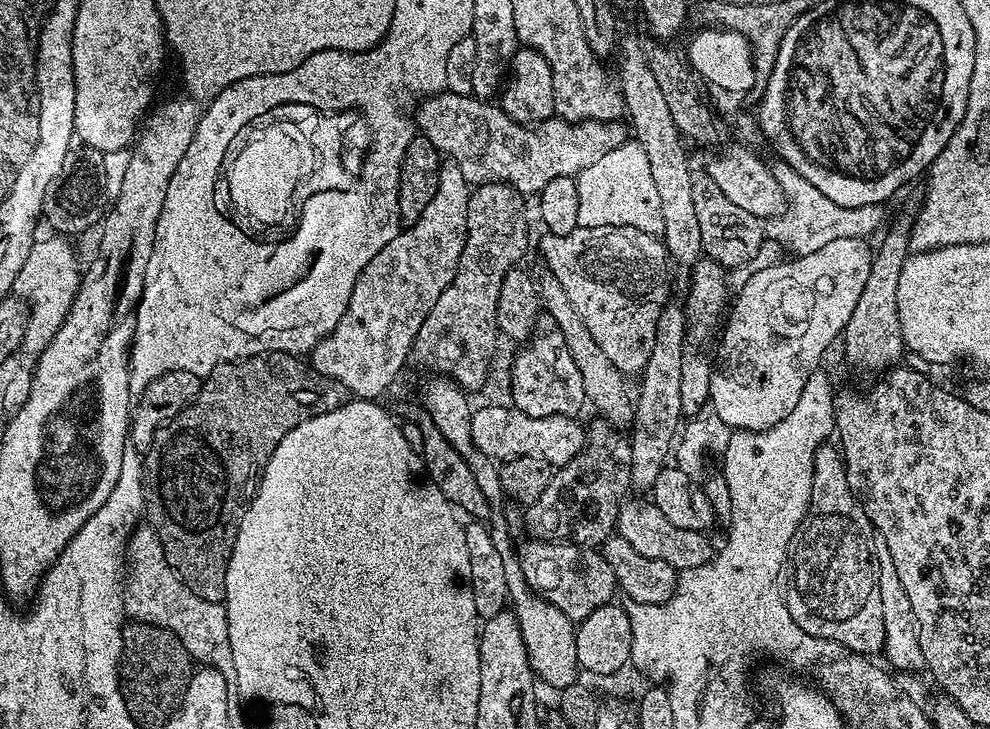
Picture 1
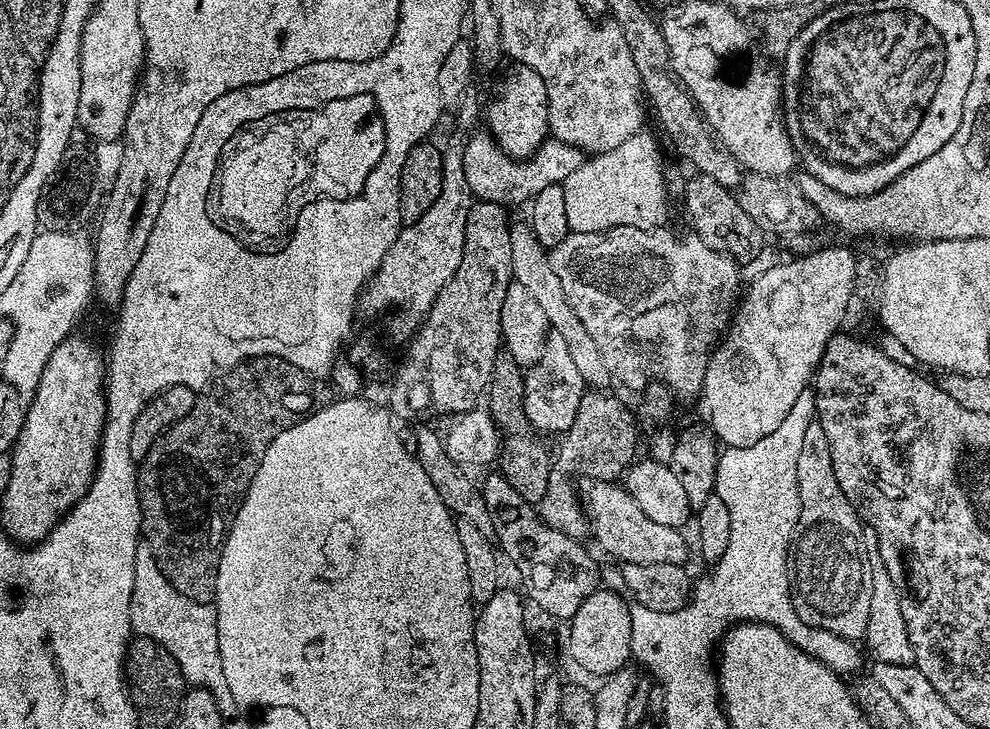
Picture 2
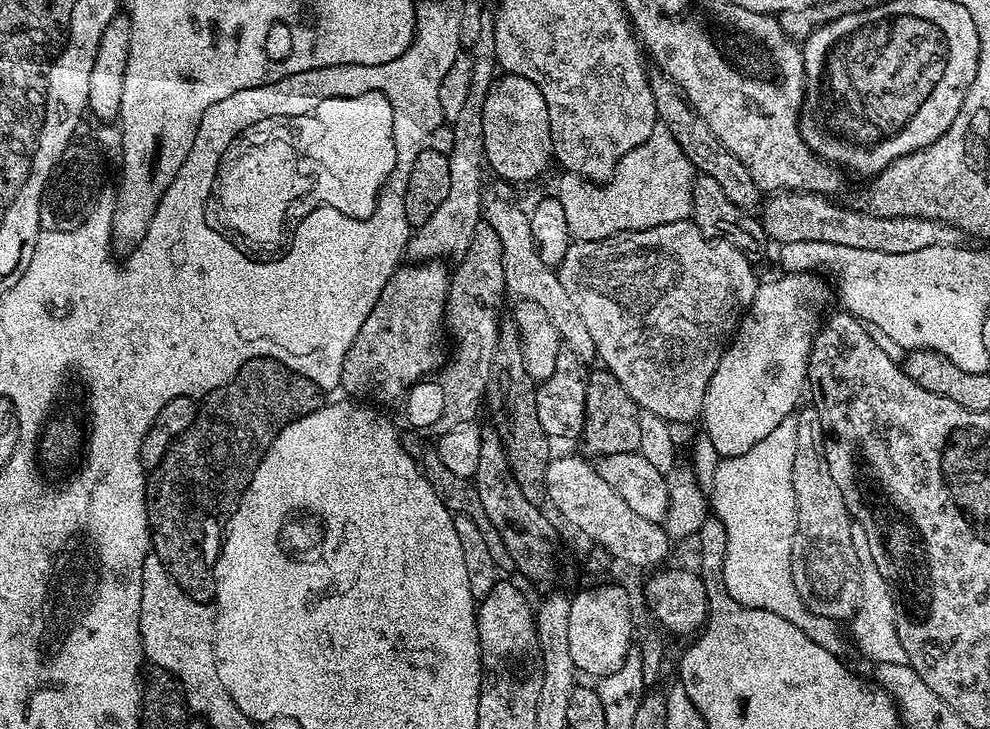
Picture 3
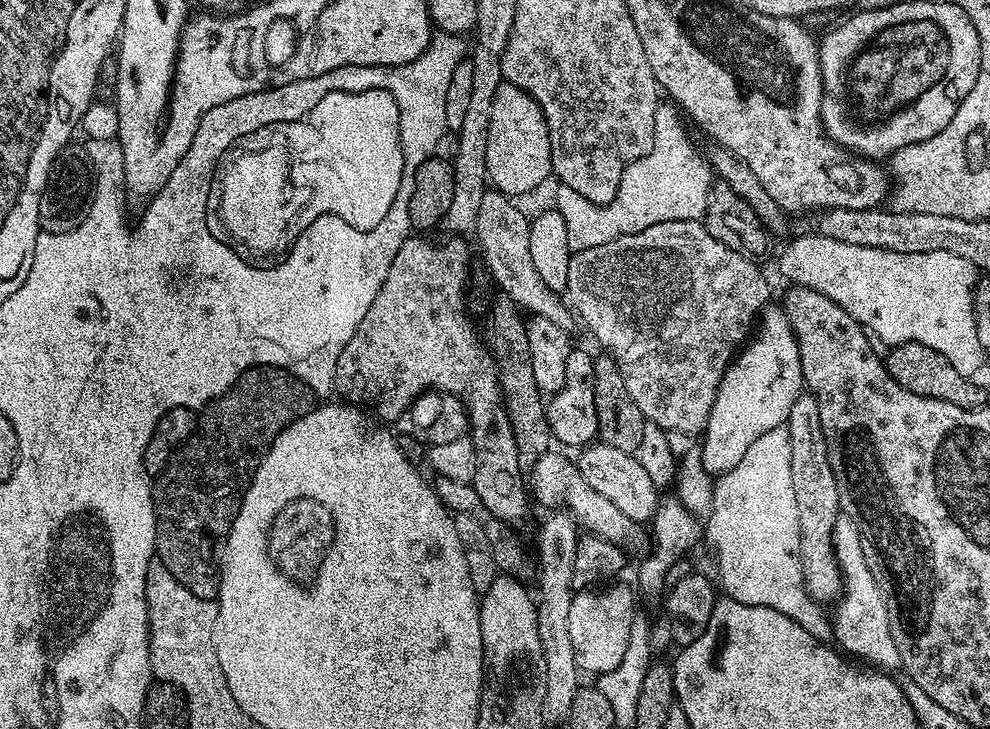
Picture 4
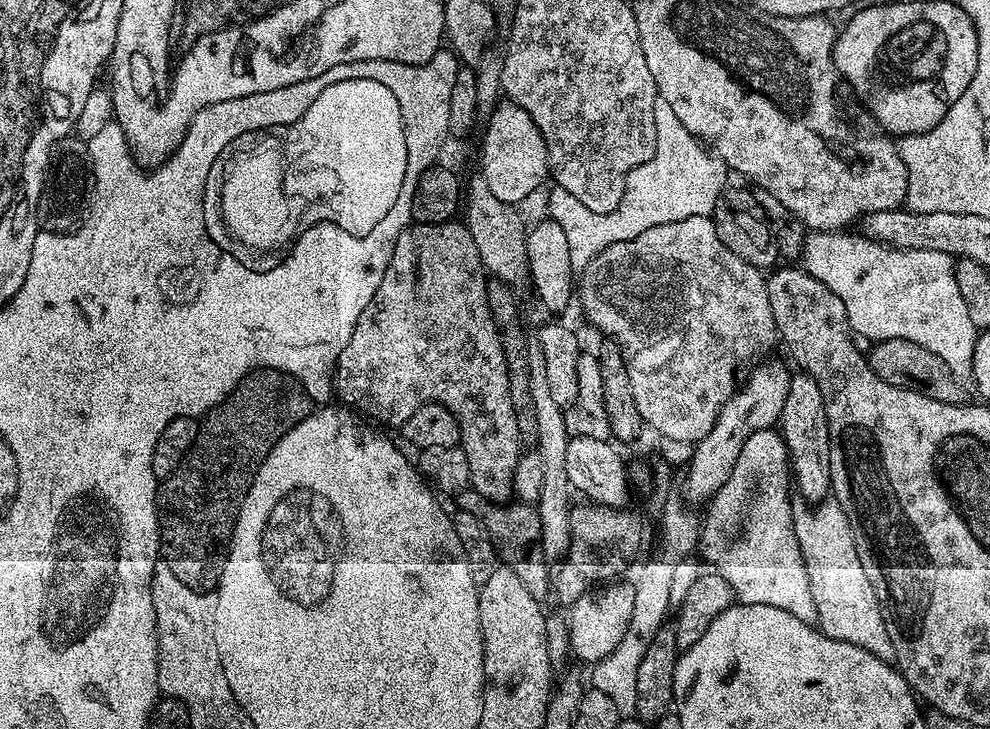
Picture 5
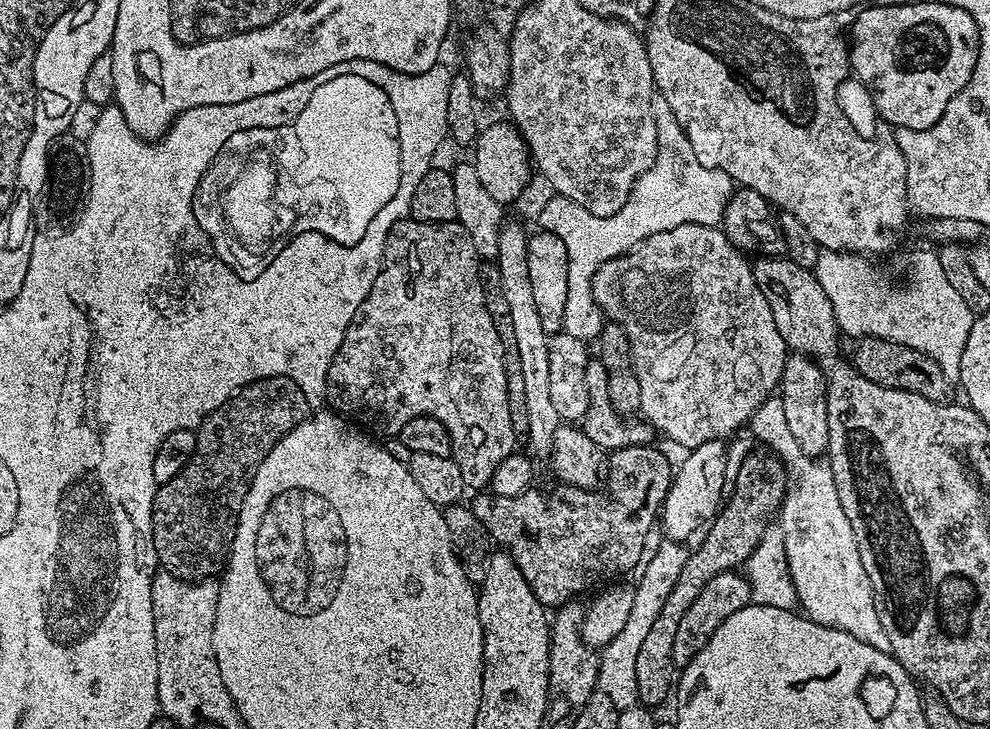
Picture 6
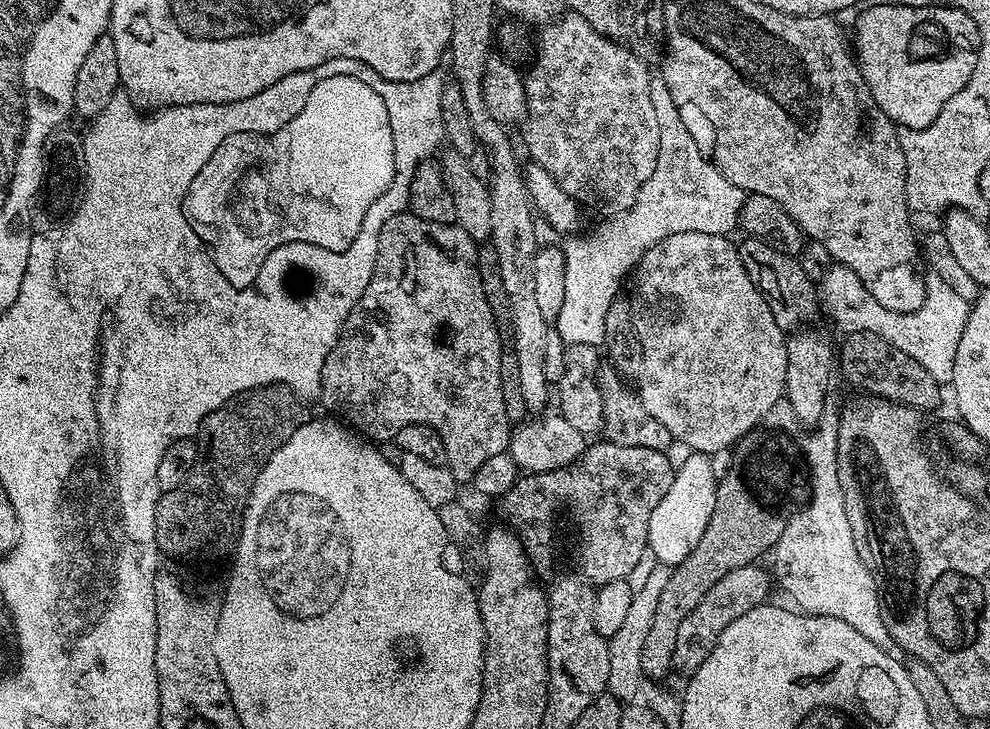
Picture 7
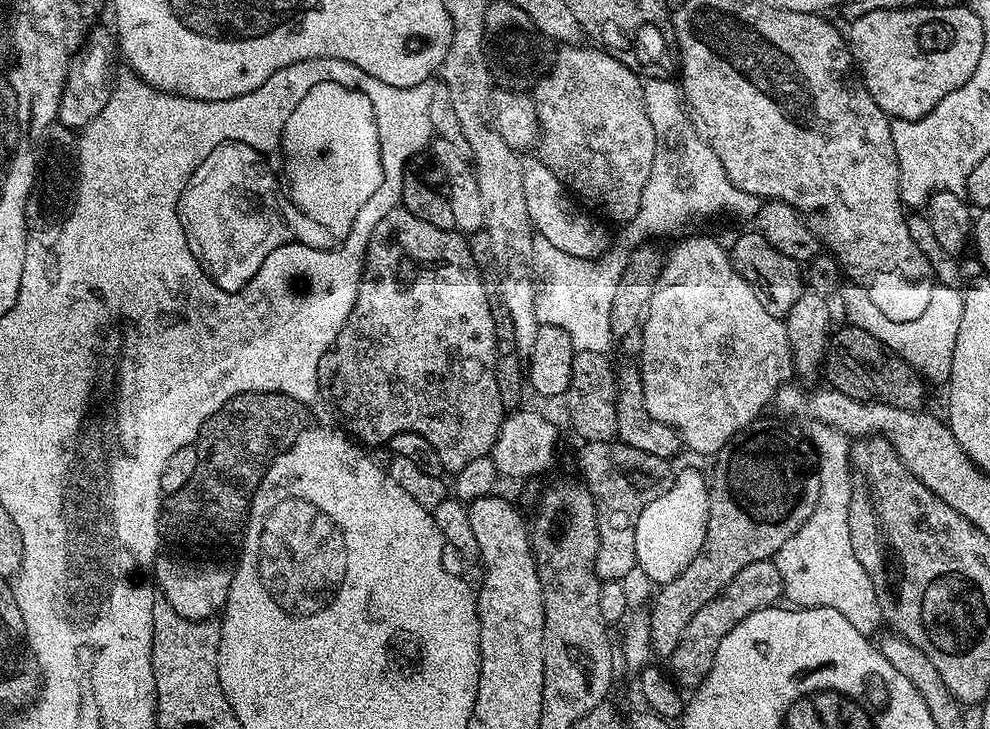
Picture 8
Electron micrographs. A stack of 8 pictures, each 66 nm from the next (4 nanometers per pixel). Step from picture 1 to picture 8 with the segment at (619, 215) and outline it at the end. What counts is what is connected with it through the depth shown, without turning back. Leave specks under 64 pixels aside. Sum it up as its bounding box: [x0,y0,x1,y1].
[536,78,761,353]

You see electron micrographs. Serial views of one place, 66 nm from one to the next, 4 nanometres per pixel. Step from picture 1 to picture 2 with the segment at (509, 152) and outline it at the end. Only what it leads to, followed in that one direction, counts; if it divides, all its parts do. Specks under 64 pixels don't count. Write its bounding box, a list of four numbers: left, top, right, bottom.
[462,130,586,206]

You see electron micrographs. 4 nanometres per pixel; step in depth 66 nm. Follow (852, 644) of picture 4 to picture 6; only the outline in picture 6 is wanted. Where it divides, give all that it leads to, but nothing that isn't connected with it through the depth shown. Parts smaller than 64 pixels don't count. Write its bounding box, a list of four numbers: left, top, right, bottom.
[760,395,891,652]

